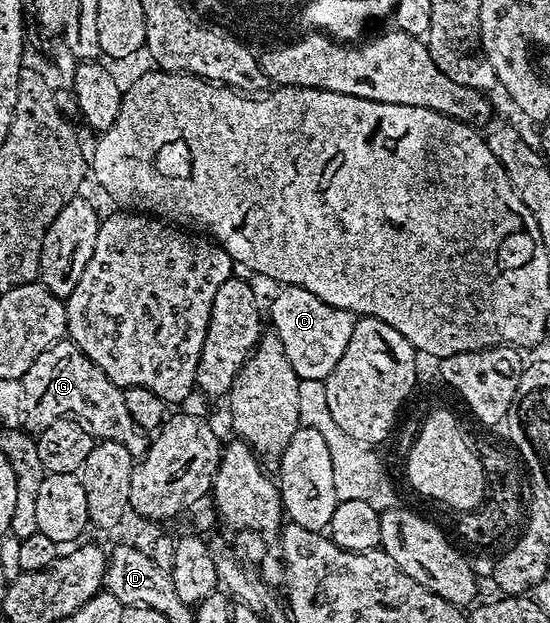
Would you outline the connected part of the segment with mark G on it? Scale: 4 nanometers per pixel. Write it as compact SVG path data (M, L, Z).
M69 338L60 339L33 362L22 378L24 386L24 427L31 432L44 430L58 418L74 416L100 441L125 444L133 459L142 458L150 439L133 420L125 405L124 389L113 384L99 366L85 356Z

